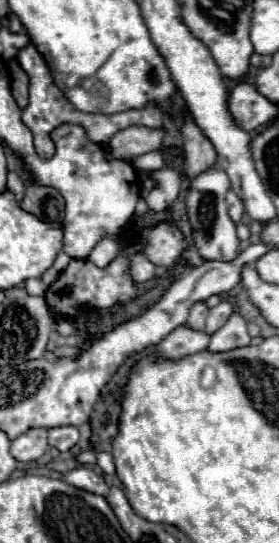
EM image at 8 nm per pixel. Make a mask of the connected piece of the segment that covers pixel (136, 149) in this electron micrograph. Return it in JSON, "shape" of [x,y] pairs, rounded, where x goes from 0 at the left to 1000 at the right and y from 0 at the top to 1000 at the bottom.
{"shape":[[[480,230],[423,241],[423,249],[394,256],[387,274],[416,293],[466,297],[495,285],[566,274],[573,267],[581,267],[581,238],[509,238]]]}

